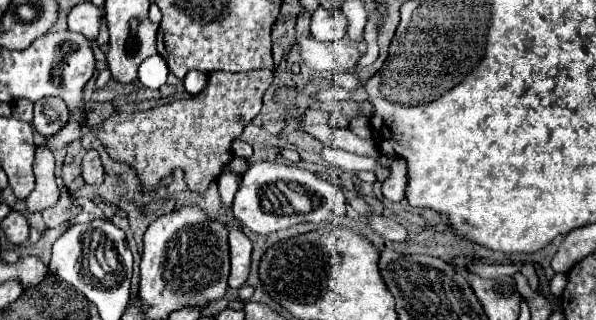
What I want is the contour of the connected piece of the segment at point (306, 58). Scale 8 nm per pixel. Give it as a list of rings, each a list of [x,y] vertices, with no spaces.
[[[302,37],[296,41],[300,47],[300,61],[312,71],[320,73],[344,73],[352,71],[360,53],[354,45],[348,43],[330,43],[322,45],[312,37]]]

